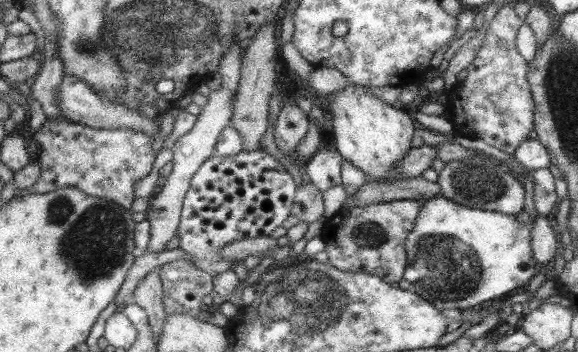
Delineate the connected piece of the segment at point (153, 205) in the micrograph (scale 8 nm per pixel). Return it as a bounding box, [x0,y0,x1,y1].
[144,37,240,252]

